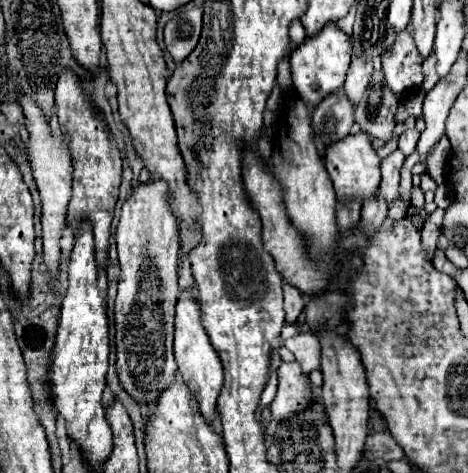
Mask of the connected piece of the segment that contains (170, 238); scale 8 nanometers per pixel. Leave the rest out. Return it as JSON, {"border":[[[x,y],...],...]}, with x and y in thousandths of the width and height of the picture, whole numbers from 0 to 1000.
{"border":[[[346,381],[299,389],[261,436],[261,457],[248,482],[252,550],[256,550],[256,592],[248,626],[248,786],[265,825],[295,854],[329,854],[342,829],[376,803],[376,761],[368,744],[372,710],[372,647],[385,622],[380,609],[380,529],[385,503],[376,482],[376,461],[359,436],[359,393]]]}

